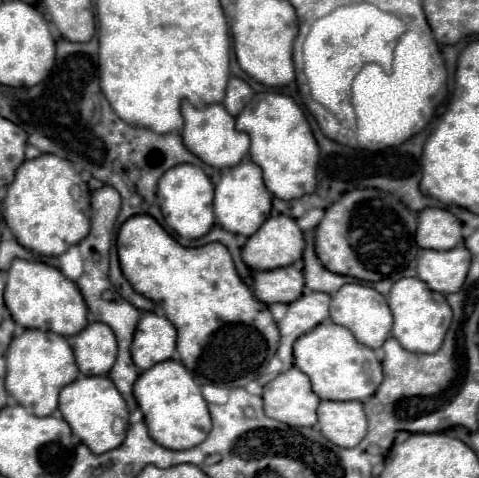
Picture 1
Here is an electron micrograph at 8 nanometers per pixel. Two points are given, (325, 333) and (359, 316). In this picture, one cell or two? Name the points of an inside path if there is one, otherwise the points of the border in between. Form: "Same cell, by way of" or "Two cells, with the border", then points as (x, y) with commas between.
Two cells, with the border (334, 324), (348, 328), (360, 344), (364, 344), (364, 346), (374, 350), (378, 362), (382, 364), (382, 382)

